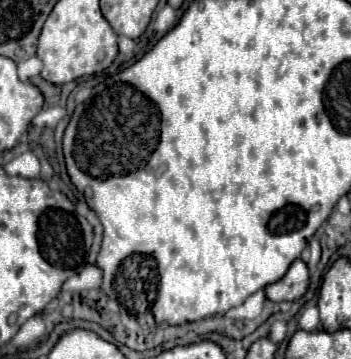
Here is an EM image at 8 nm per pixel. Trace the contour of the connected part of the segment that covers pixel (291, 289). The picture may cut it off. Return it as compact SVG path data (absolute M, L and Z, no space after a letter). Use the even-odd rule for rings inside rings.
M295 260L279 282L269 284L265 288L265 294L273 302L285 302L285 300L291 302L291 300L301 298L307 292L307 288L309 288L307 264L303 260Z

